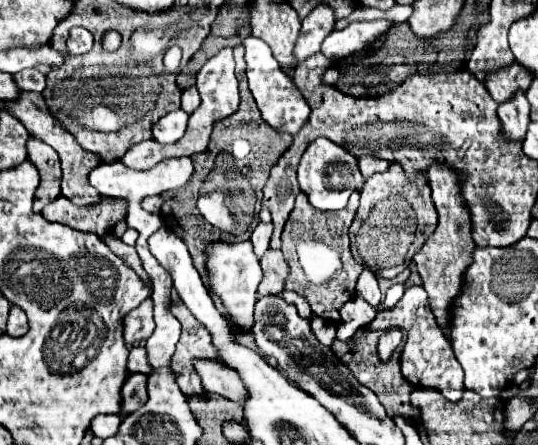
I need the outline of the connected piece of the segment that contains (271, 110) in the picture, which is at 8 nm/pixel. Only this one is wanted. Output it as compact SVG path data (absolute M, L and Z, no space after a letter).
M249 35L249 37L243 39L243 47L245 47L249 89L253 93L263 120L273 129L277 129L277 131L285 132L292 136L296 135L311 113L305 97L299 93L299 89L295 87L293 79L281 69L281 65L273 57L271 49L265 45L265 41L261 41L259 37Z

